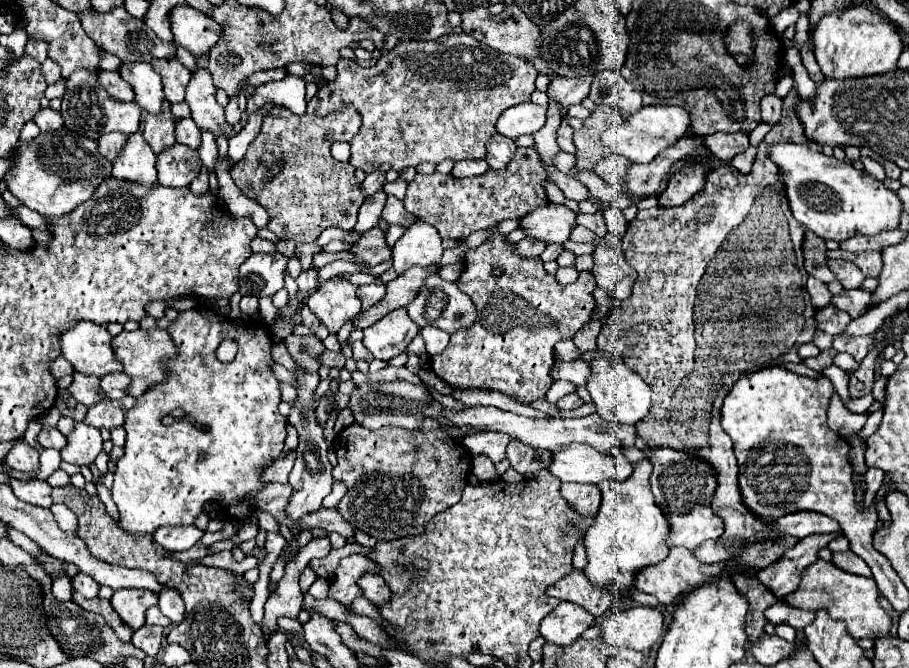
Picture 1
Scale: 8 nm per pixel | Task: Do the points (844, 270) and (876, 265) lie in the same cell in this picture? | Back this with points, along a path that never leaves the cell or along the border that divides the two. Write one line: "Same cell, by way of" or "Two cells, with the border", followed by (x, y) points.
Two cells, with the border (828, 260), (852, 261), (855, 265), (857, 265), (858, 269), (860, 269), (860, 271), (863, 272), (863, 275), (866, 278)

